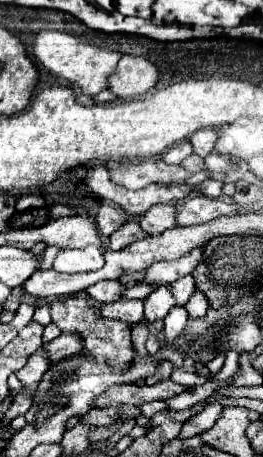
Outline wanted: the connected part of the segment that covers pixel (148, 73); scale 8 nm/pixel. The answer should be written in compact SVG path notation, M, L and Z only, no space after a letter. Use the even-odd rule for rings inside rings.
M122 56L116 72L110 76L110 90L118 98L138 98L158 82L158 68L146 58Z

